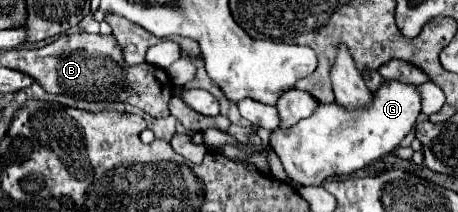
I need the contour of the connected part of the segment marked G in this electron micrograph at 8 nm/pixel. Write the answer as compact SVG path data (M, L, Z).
M385 80L373 92L367 108L349 110L335 102L317 104L315 112L309 118L299 120L293 128L271 132L271 146L295 184L319 186L329 176L349 174L399 148L401 140L413 130L419 112L421 96L417 86Z

